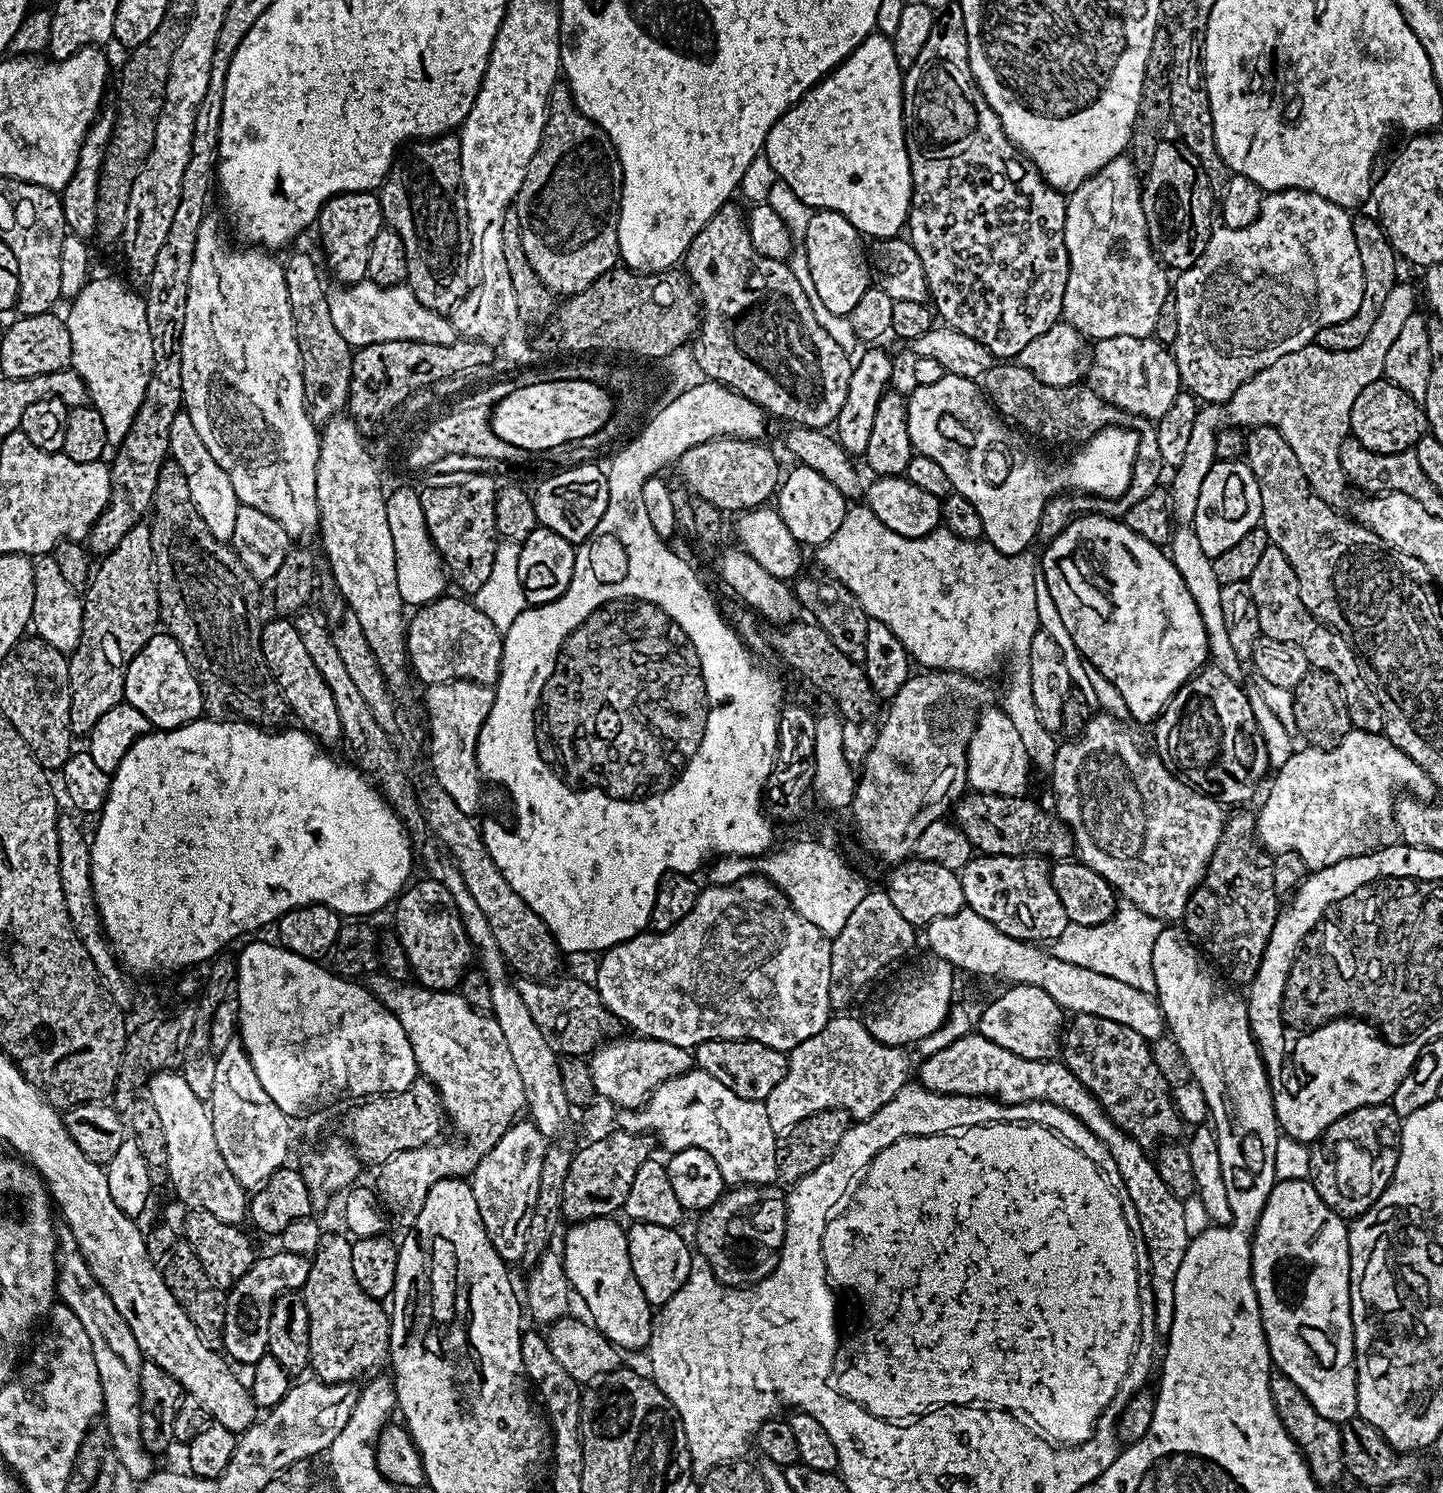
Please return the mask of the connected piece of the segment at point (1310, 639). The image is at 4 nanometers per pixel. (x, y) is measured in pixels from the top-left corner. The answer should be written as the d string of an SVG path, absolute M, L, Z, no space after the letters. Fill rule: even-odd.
M1271 546L1267 548L1247 582L1250 594L1254 594L1254 606L1258 606L1260 635L1301 647L1312 666L1319 671L1329 672L1339 682L1340 689L1344 691L1346 710L1350 714L1353 729L1357 732L1383 733L1382 702L1378 702L1378 694L1368 682L1360 657L1343 636L1333 632L1328 625L1312 616L1310 610L1306 610L1294 566L1286 562L1286 554Z

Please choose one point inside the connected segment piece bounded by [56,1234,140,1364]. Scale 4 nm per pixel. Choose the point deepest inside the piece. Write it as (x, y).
(111, 1339)

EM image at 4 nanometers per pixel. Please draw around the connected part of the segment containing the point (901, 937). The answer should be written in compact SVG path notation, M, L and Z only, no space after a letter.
M865 891L862 902L854 906L854 914L846 918L846 926L831 937L830 950L830 1002L833 1009L844 1010L848 1003L895 960L900 960L916 944L917 929L902 914L894 902L890 902L887 891Z

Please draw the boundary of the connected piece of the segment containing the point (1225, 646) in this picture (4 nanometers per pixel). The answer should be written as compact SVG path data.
M1180 526L1173 531L1170 541L1170 555L1178 574L1182 574L1182 582L1186 582L1186 590L1190 590L1190 598L1194 598L1194 606L1198 606L1198 614L1202 614L1202 626L1206 630L1208 639L1208 655L1211 663L1222 670L1231 680L1243 681L1245 665L1234 654L1230 647L1230 638L1226 635L1226 622L1222 619L1222 594L1217 575L1212 565L1213 557L1202 550L1198 543L1198 534L1191 526Z

